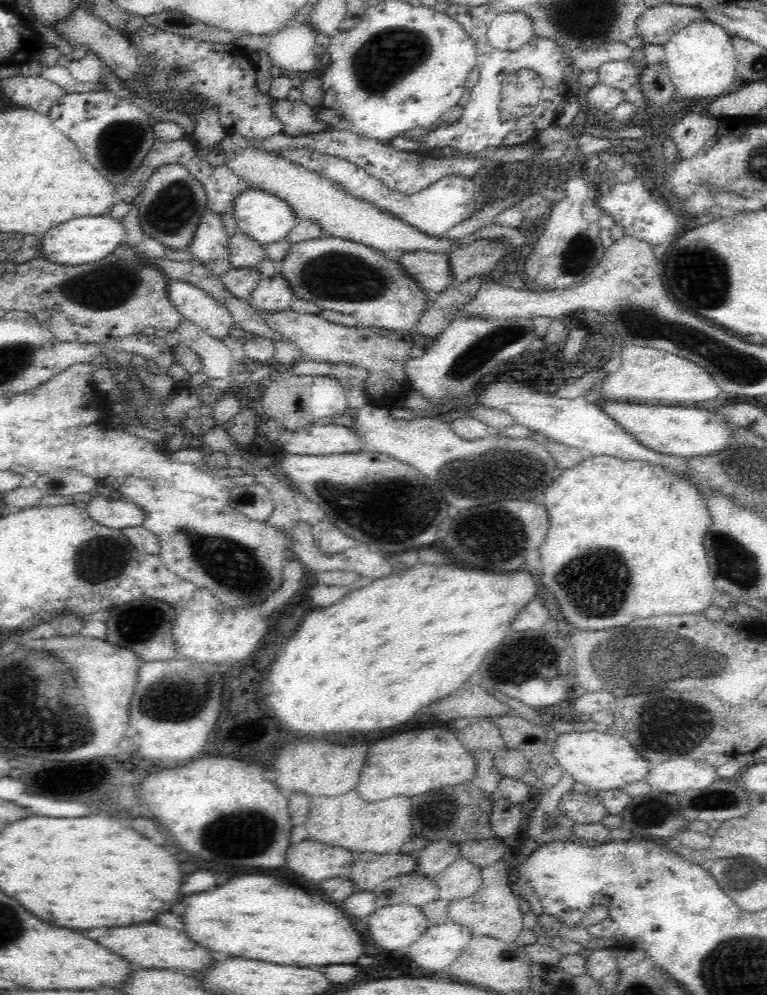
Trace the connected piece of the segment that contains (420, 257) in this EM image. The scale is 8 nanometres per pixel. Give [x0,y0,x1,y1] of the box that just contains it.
[397,250,454,296]

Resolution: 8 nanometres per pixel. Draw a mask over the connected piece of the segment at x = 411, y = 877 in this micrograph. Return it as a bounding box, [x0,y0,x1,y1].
[373,871,438,907]

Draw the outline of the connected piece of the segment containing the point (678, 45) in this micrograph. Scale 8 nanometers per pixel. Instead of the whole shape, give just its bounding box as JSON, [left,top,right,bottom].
[663,19,738,102]

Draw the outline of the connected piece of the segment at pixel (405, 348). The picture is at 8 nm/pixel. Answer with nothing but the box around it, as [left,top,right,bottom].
[261,308,413,410]

